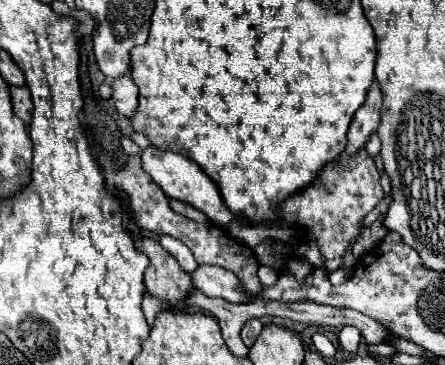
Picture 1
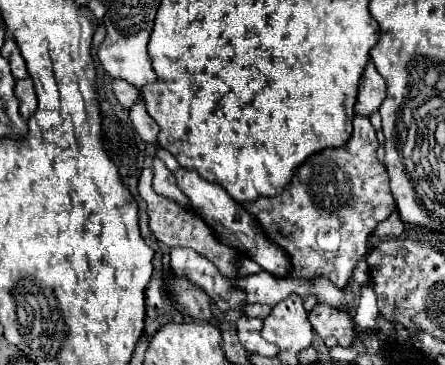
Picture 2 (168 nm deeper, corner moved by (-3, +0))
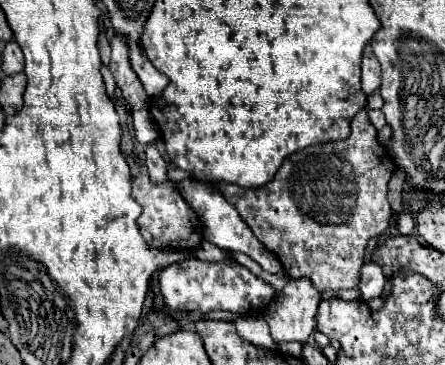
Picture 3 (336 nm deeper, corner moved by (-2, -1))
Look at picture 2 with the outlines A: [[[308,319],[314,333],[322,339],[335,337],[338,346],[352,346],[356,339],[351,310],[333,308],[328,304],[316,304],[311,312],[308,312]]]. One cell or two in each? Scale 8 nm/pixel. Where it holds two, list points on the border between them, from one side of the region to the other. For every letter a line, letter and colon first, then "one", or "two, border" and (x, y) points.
A: one

